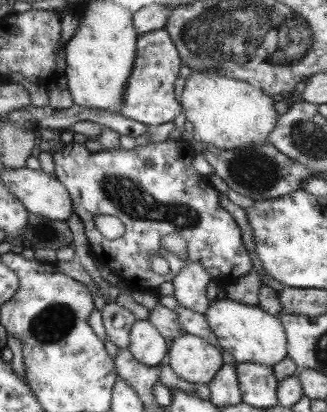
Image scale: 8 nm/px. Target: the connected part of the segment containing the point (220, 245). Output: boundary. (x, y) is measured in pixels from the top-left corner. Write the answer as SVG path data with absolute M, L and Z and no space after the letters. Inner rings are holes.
M181 134L173 135L163 142L147 142L144 146L135 146L131 150L114 148L91 152L85 145L71 141L61 144L58 151L51 152L54 162L53 175L65 186L70 196L73 215L83 221L85 237L92 256L116 274L119 283L125 285L128 290L156 290L160 283L171 282L175 274L190 262L196 264L199 261L204 272L207 272L214 282L234 281L252 270L249 254L241 241L239 227L233 217L220 206L219 192L213 188L207 177L199 175L191 165L195 155L194 146L188 137ZM101 214L115 216L123 223L124 230L120 238L107 241L101 236L93 224L93 217ZM165 234L177 234L177 237L185 242L185 261L166 256L161 247L161 240ZM156 260L165 265L164 272L155 269L152 262Z

